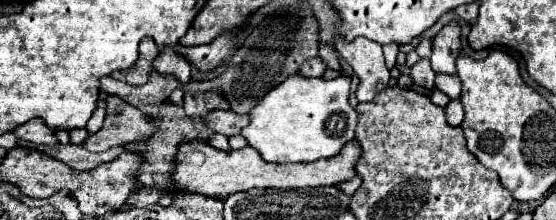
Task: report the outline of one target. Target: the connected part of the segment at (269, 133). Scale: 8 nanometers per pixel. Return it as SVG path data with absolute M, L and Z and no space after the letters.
M293 75L269 91L251 109L249 117L251 123L241 135L267 163L309 163L321 157L335 157L353 139L357 125L357 113L349 105L347 75L331 81Z

